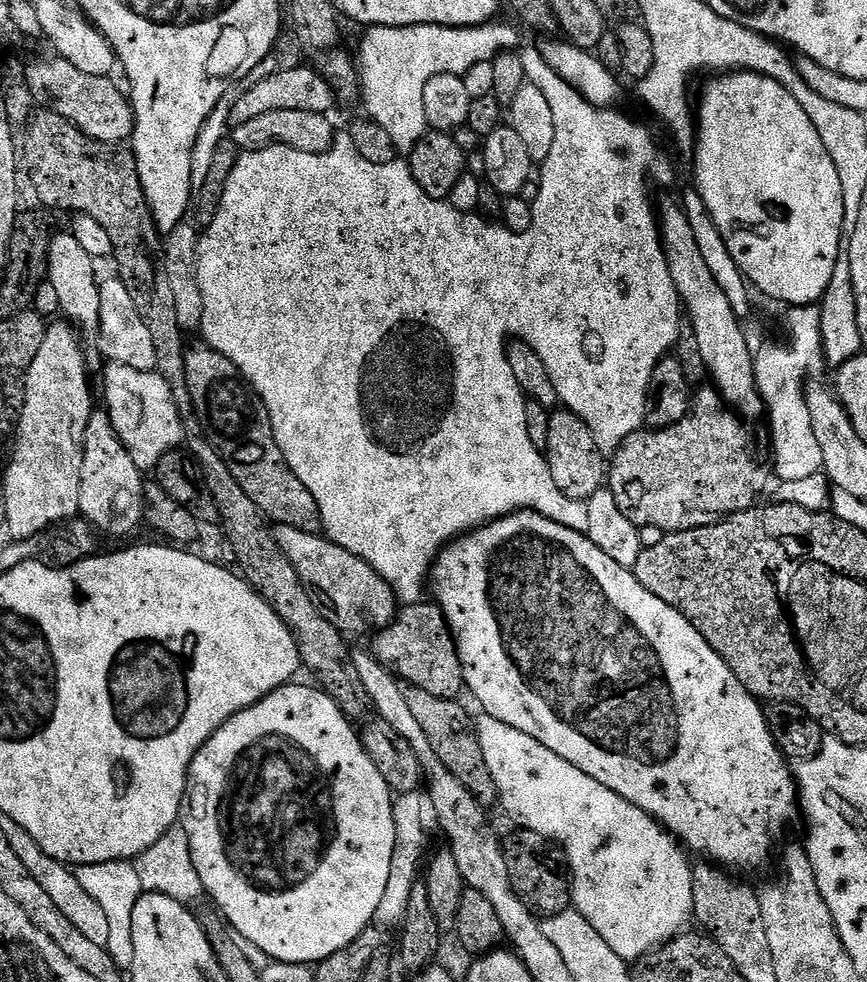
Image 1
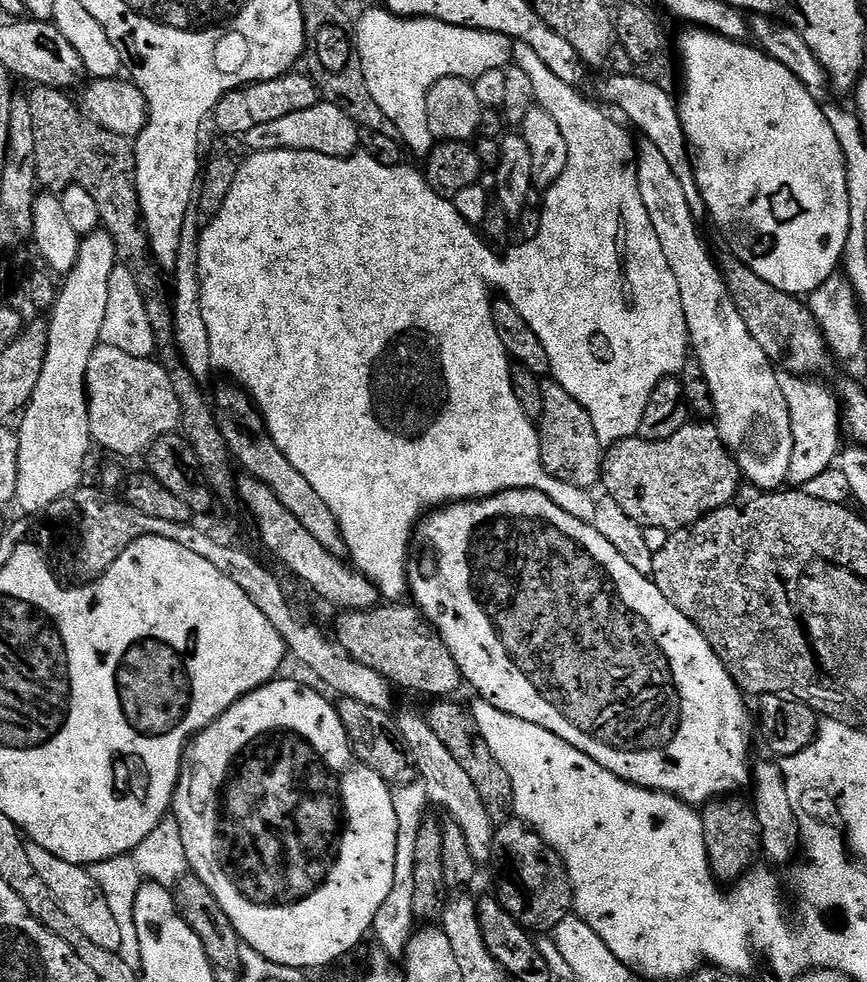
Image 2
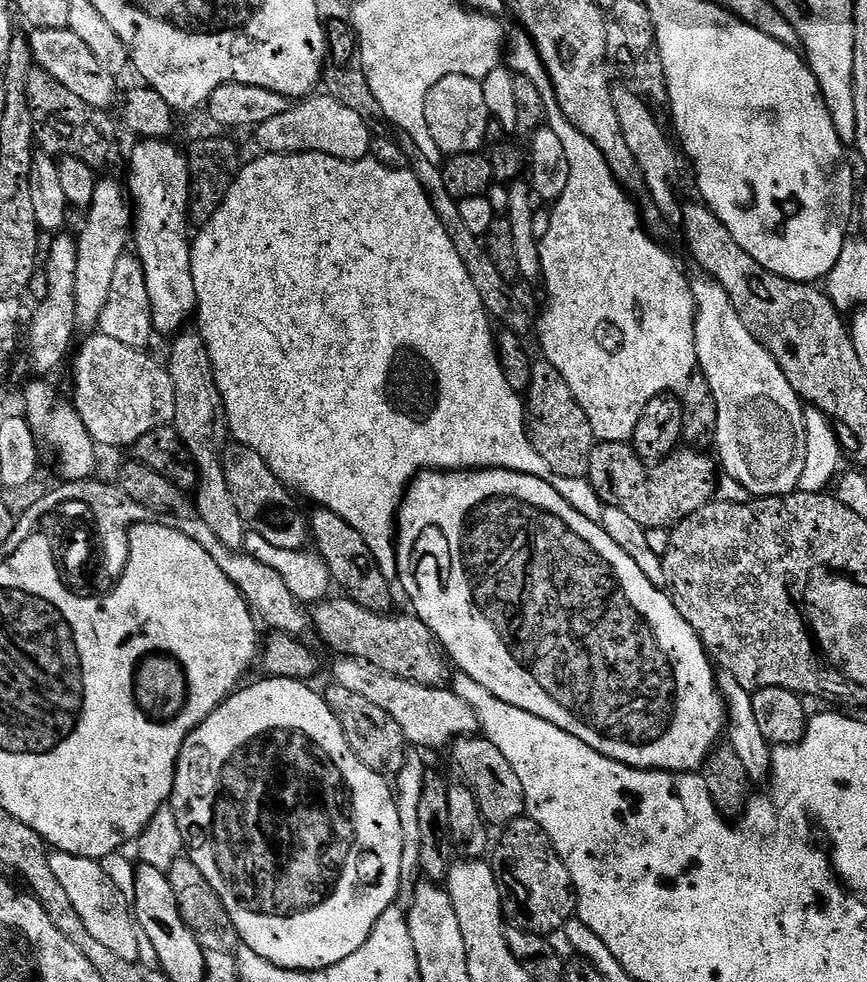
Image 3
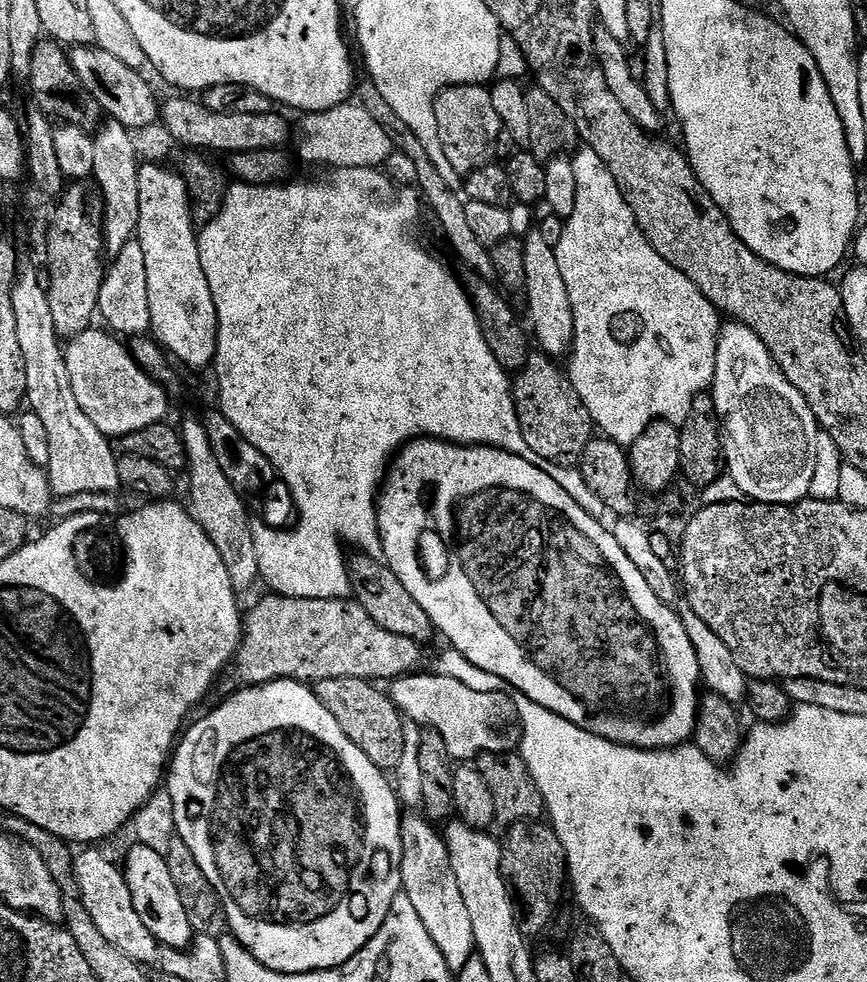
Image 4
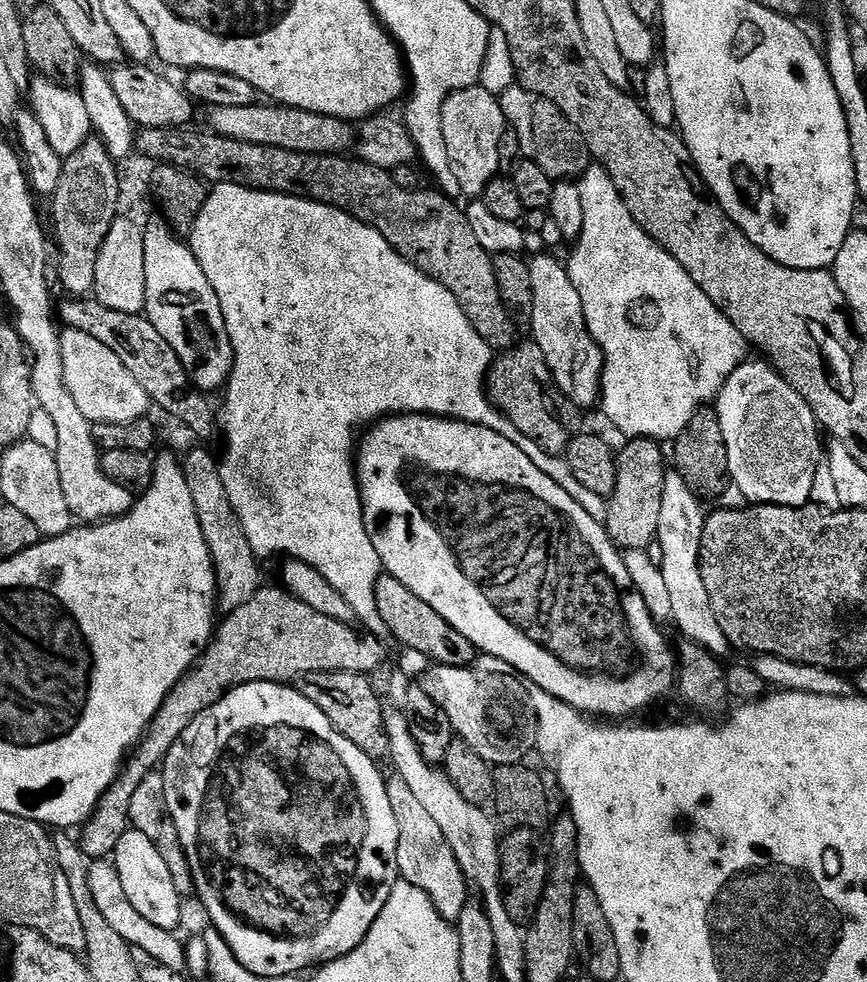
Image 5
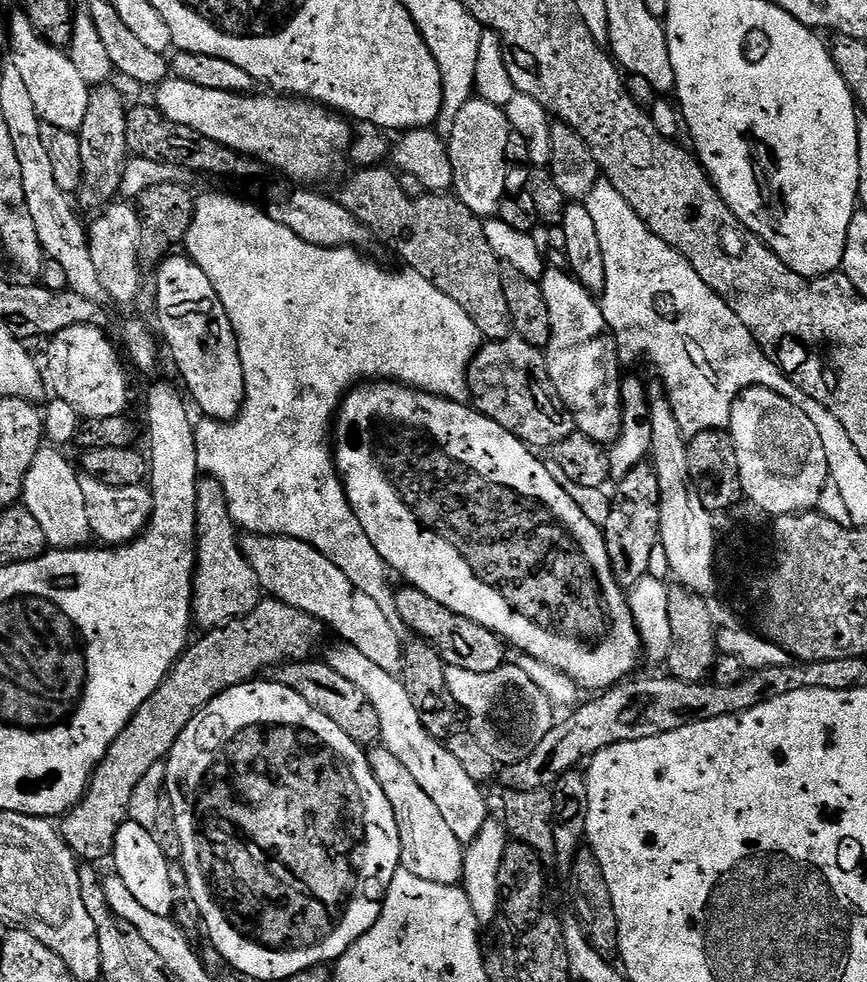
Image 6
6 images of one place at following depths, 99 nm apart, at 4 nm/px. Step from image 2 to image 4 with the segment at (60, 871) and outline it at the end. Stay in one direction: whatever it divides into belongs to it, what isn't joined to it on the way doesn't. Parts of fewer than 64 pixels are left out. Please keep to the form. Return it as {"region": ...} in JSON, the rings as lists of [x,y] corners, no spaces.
{"region":[[[88,846],[75,853],[74,874],[82,890],[82,902],[86,902],[86,910],[90,918],[94,918],[98,930],[105,935],[106,942],[122,950],[122,954],[141,966],[155,965],[160,959],[161,949],[154,934],[146,930],[146,922],[138,918],[138,910],[134,910],[134,898],[130,898],[130,886],[124,877],[124,869],[110,857],[103,856],[100,850],[99,847]]]}

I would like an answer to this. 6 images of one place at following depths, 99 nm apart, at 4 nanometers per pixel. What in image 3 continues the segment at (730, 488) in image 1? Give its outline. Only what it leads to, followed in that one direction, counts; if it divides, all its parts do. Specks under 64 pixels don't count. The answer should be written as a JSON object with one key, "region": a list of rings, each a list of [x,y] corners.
{"region":[[[600,442],[590,454],[590,466],[586,479],[598,494],[600,501],[607,507],[617,507],[628,517],[634,518],[645,529],[671,529],[673,526],[681,524],[690,514],[702,510],[702,506],[711,504],[717,495],[716,468],[718,472],[718,464],[713,457],[712,461],[708,455],[707,451],[693,450],[691,447],[684,446],[666,455],[664,459],[647,464],[640,459],[631,443]]]}

